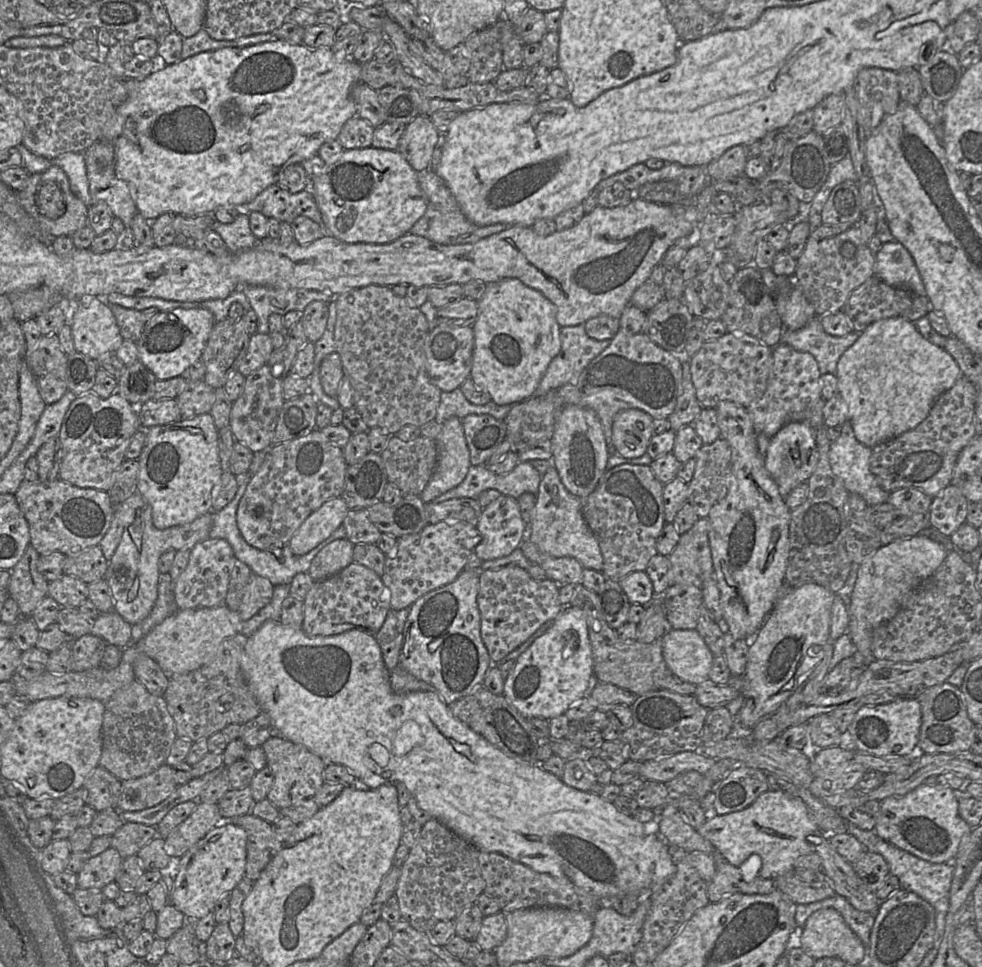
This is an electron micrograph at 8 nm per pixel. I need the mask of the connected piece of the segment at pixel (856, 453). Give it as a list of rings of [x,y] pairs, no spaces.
[[[850,422],[841,426],[839,438],[830,444],[829,462],[834,475],[843,481],[851,494],[861,496],[868,506],[888,502],[890,493],[885,491],[870,471],[872,449],[855,437]]]

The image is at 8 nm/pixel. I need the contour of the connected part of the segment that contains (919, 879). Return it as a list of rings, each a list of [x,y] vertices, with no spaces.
[[[848,823],[847,833],[856,837],[865,846],[866,850],[884,857],[889,866],[890,874],[897,876],[902,889],[916,893],[933,906],[935,910],[936,947],[944,932],[945,918],[949,910],[950,888],[955,870],[954,862],[941,864],[930,863],[883,840],[874,830],[863,830],[852,823]]]

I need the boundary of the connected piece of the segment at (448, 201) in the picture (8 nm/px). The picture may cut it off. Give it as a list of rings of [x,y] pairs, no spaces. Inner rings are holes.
[[[434,170],[419,172],[419,184],[426,195],[427,208],[424,215],[411,227],[410,234],[419,235],[438,244],[460,245],[474,243],[506,229],[503,223],[478,226],[467,219],[445,181]]]

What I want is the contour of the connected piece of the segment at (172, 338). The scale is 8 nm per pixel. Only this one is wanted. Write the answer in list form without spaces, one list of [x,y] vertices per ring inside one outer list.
[[[175,308],[157,312],[144,324],[136,342],[138,361],[149,369],[156,380],[182,376],[190,365],[200,359],[214,324],[213,314],[206,309]]]

